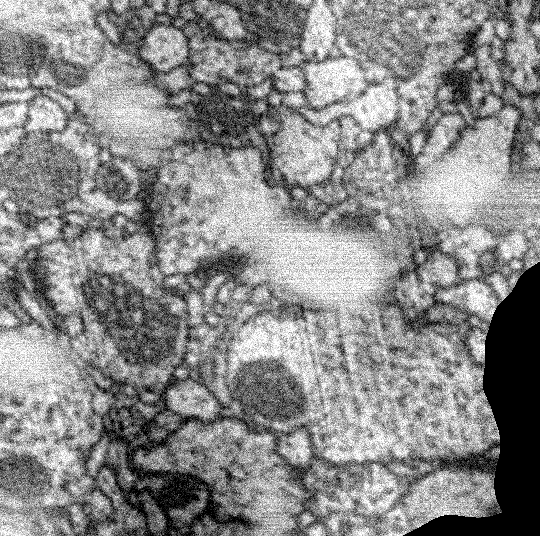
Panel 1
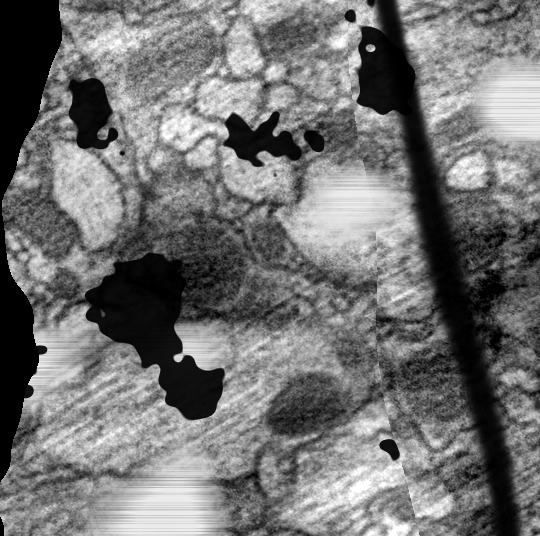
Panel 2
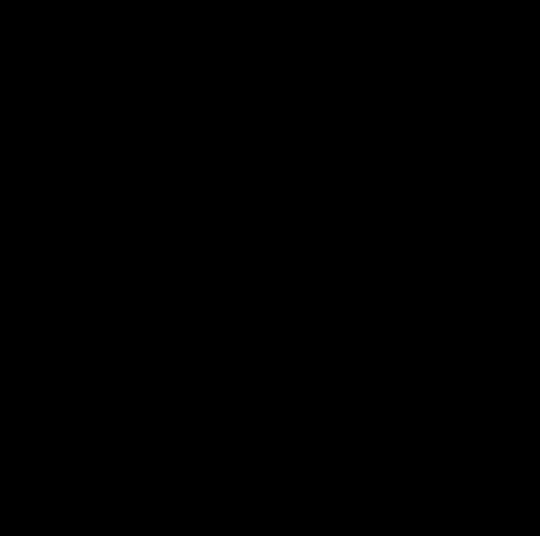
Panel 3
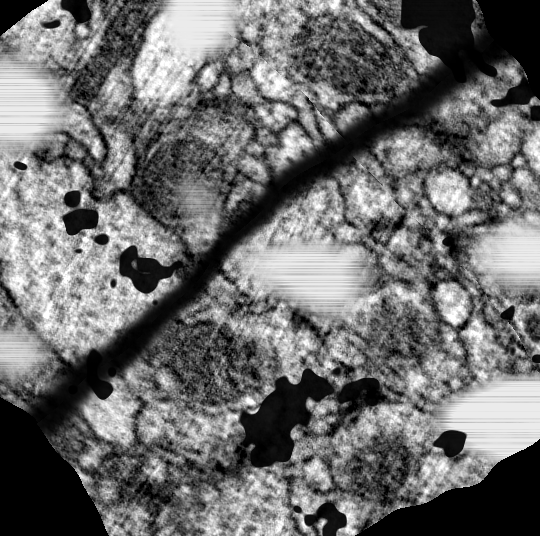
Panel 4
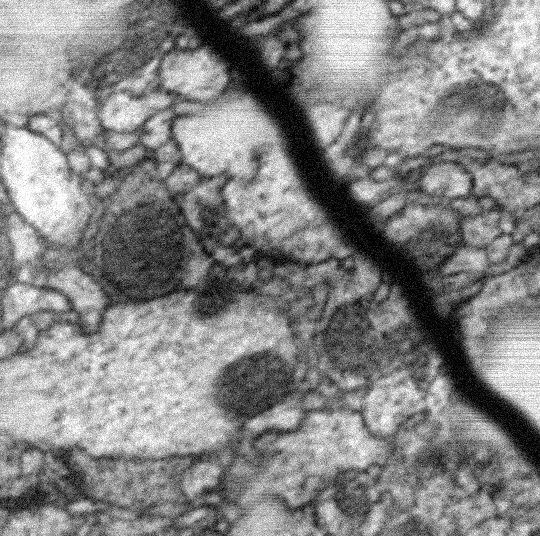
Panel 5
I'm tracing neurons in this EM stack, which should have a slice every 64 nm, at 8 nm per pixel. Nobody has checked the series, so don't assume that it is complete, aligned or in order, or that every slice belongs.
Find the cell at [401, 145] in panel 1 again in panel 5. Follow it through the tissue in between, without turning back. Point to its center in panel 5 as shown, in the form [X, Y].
[125, 142]

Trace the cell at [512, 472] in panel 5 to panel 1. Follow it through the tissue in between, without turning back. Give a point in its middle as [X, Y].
[17, 439]

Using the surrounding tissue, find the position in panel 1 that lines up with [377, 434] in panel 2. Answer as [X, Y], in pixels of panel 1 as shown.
[199, 420]

